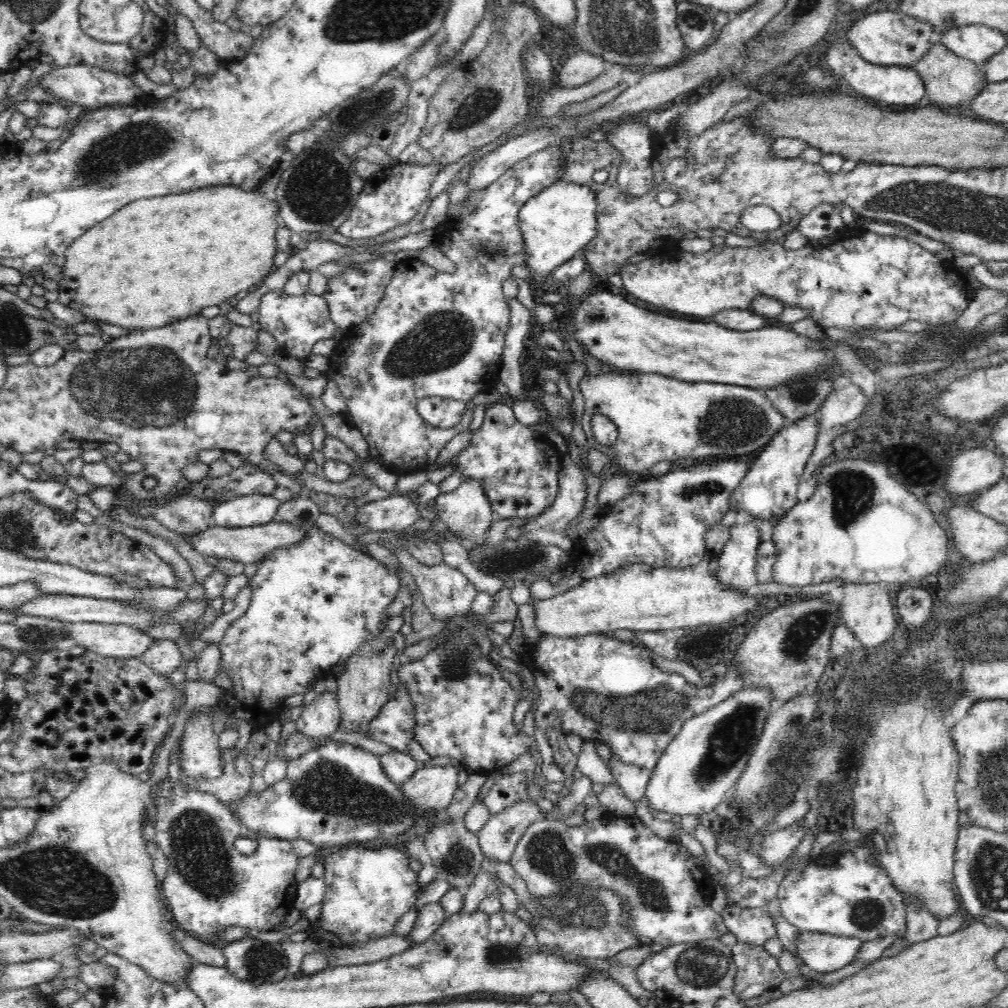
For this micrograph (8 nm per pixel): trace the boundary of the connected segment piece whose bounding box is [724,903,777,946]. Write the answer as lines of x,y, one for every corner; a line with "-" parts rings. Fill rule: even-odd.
730,903
726,905
726,910
724,910
724,924
737,938
738,943
763,946
768,938
777,936
773,919
768,911
764,911
764,908
752,908
750,920
732,920
733,906

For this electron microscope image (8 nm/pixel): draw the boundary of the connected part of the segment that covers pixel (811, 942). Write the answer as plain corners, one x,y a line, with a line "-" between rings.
800,931
795,954
806,966
830,973
854,962
862,943
858,938

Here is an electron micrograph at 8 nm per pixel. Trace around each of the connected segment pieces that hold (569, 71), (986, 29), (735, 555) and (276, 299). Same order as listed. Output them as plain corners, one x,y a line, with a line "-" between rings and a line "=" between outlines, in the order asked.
574,50
563,60
564,67
558,74
558,88
572,89
583,86
603,74
605,61
590,52
=
983,24
951,28
942,34
940,42
949,52
974,62
980,69
1007,45
1004,33
=
742,518
729,527
731,538
717,556
718,581
726,587
748,593
759,584
756,575
757,553
763,540
758,523
=
283,290
268,292
259,301
259,307
254,317
260,322
263,330
276,338
279,345
277,352
299,359
308,356
316,342
334,338
339,332
330,317
326,299
323,295
314,295
311,292
300,296
284,294

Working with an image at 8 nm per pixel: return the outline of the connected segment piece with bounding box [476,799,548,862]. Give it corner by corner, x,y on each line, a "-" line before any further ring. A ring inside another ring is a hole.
532,799
522,800
491,816
476,834
483,855
490,860
509,862
526,829
547,819
548,812
541,810
542,804

